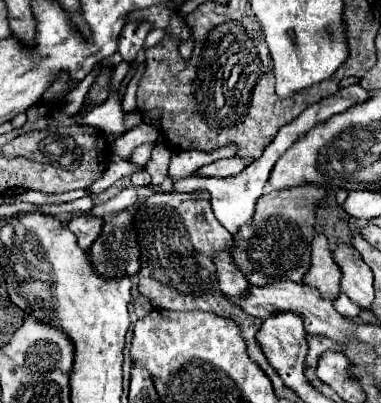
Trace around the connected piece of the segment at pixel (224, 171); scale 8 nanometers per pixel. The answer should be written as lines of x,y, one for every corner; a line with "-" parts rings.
226,158
226,160
216,160
208,166
202,166
196,174
198,176
220,176
220,178
228,178
234,174
240,174
248,164
242,164
240,158

